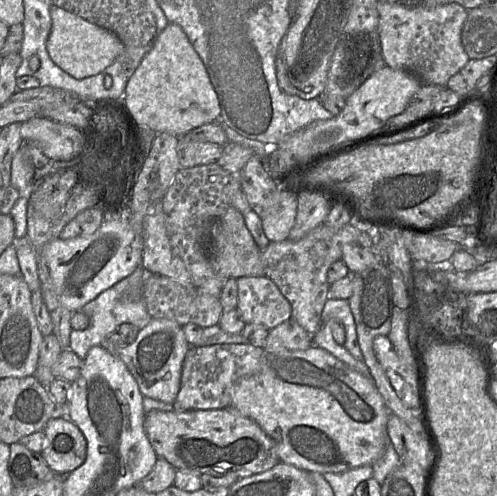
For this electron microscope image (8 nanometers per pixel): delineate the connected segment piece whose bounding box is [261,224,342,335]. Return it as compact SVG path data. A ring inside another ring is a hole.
M322 224L299 241L293 242L286 239L281 242L270 242L265 249L261 249L261 253L265 265L265 276L277 285L291 304L291 319L309 334L316 334L322 324L325 303L329 299L328 270L342 257L338 232L335 233Z

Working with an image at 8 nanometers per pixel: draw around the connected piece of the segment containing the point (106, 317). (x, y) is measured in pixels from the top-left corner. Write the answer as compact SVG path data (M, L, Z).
M114 287L102 292L94 300L87 303L81 312L89 317L90 324L84 330L71 331L69 349L82 359L86 357L92 347L101 345L103 341L109 343L110 335L118 331L118 327L121 324L130 323L140 330L147 326L152 319L146 309L144 299L137 302L124 303L121 300L121 294L117 294Z

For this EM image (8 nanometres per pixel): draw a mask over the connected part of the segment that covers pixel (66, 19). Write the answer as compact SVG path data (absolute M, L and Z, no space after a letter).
M52 5L50 15L52 26L46 40L47 52L52 61L73 78L97 75L112 65L126 49L115 33L76 14Z

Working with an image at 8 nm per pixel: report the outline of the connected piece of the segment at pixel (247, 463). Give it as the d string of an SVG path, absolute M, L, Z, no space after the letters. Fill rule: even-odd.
M232 409L184 412L152 410L145 415L144 428L158 457L165 459L179 471L214 476L234 474L238 480L263 473L280 463L275 442L256 422Z

